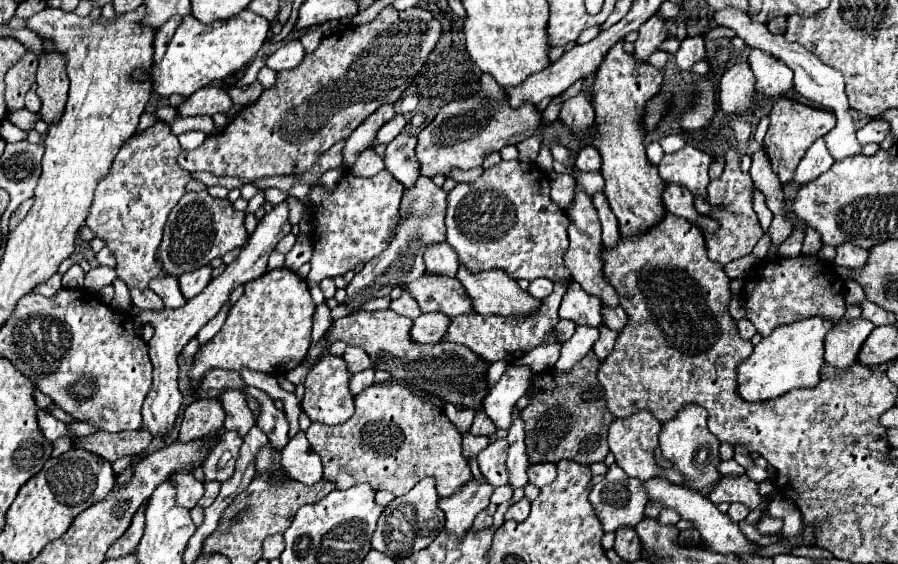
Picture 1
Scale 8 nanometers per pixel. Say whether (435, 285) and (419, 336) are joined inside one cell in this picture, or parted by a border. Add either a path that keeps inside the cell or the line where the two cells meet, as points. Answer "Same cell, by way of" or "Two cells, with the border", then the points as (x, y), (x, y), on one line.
Two cells, with the border (422, 314), (441, 312), (445, 313), (445, 315), (448, 315), (452, 318)

